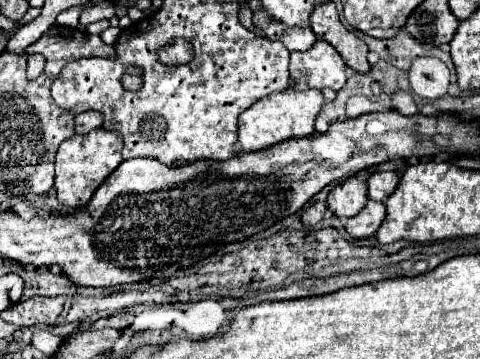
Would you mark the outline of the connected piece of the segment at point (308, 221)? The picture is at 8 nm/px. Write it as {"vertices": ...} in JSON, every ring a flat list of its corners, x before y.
{"vertices":[[311,202,311,204,303,210,303,214,301,214,303,226,307,226,307,228,317,226,317,224,323,220,325,210,327,210,327,204,325,204,325,202]]}

